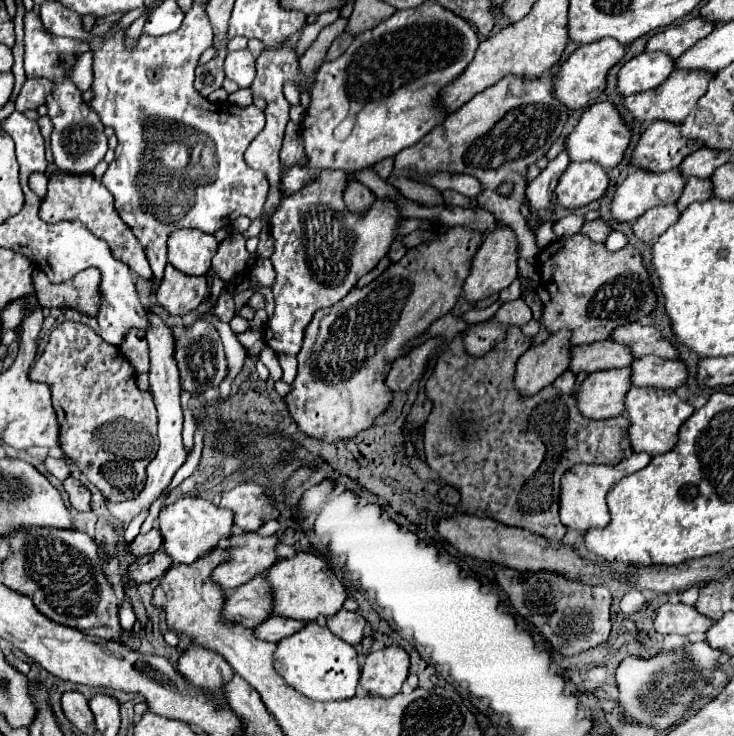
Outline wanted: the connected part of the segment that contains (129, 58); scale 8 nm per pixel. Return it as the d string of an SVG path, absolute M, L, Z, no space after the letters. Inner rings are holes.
M58 2L42 4L40 20L44 28L56 36L80 36L80 40L88 40L90 48L94 48L94 82L92 92L94 98L90 106L100 116L100 122L112 126L118 138L116 158L108 166L106 174L102 176L102 184L112 192L114 206L120 218L132 228L134 236L140 240L150 268L154 272L154 292L160 286L166 266L166 238L176 228L200 228L204 232L216 232L218 228L226 226L226 222L234 222L238 216L248 216L254 220L260 216L264 200L268 196L268 180L264 172L248 168L244 160L244 152L248 144L258 136L264 128L264 112L256 106L234 106L224 102L208 102L194 90L194 68L198 64L200 54L212 46L212 28L206 14L206 4L192 4L186 12L182 26L164 36L146 36L142 34L138 46L134 50L124 48L124 32L108 38L102 42L100 38L92 38L92 34L82 30L82 20L76 12L68 12ZM152 160L160 160L170 174L146 174L146 164Z

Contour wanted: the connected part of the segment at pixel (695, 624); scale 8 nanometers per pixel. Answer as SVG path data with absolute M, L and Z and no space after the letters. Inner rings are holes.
M664 604L656 612L654 628L660 634L680 634L686 636L690 632L706 634L714 620L706 620L704 614L696 612L694 606L688 604Z

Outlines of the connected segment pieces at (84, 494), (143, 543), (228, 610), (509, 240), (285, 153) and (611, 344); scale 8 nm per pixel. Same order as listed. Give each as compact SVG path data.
M70 476L68 480L64 480L64 490L66 490L66 494L68 494L70 504L72 504L78 512L90 510L90 492L88 492L88 488L86 488L80 480L76 480L74 476Z
M152 528L148 534L138 534L132 542L128 542L124 546L124 552L128 556L134 554L136 558L140 558L140 556L146 556L150 552L156 552L160 548L160 544L162 544L162 536L156 528Z
M260 576L252 578L250 582L246 582L240 588L236 588L236 592L226 594L224 604L222 604L222 620L226 624L240 624L240 626L246 626L246 628L258 626L260 622L264 622L270 616L268 608L272 606L272 600L268 596L270 596L270 588L268 588L266 580L260 578Z
M500 226L496 232L488 234L480 248L476 250L476 256L472 258L470 274L464 282L464 298L468 302L478 302L486 300L492 294L498 294L500 290L508 288L516 278L518 278L518 248L516 248L516 238L514 232L508 226Z
M288 122L284 144L280 150L280 162L284 168L288 168L302 160L304 160L304 150L302 150L302 140L300 140L300 126L296 126L294 122Z
M600 340L584 346L574 346L570 350L570 366L568 370L576 376L580 372L596 372L606 368L626 368L630 366L634 356L626 346L614 340Z

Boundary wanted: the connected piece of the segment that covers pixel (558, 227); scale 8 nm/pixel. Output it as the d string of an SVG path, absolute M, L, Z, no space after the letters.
M568 214L568 216L560 218L560 220L556 220L556 222L552 224L552 230L554 230L554 234L556 234L558 238L566 238L566 236L574 236L574 234L578 234L578 230L580 230L582 224L584 224L582 216Z

